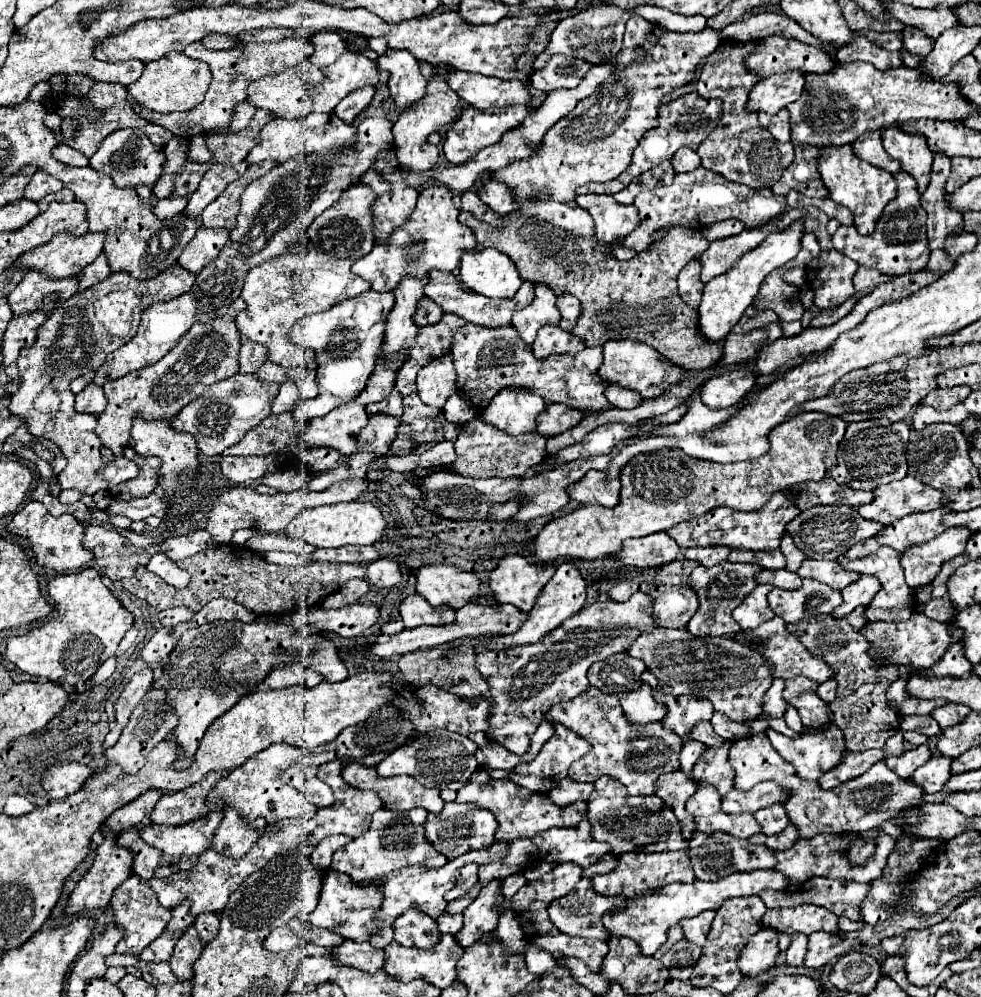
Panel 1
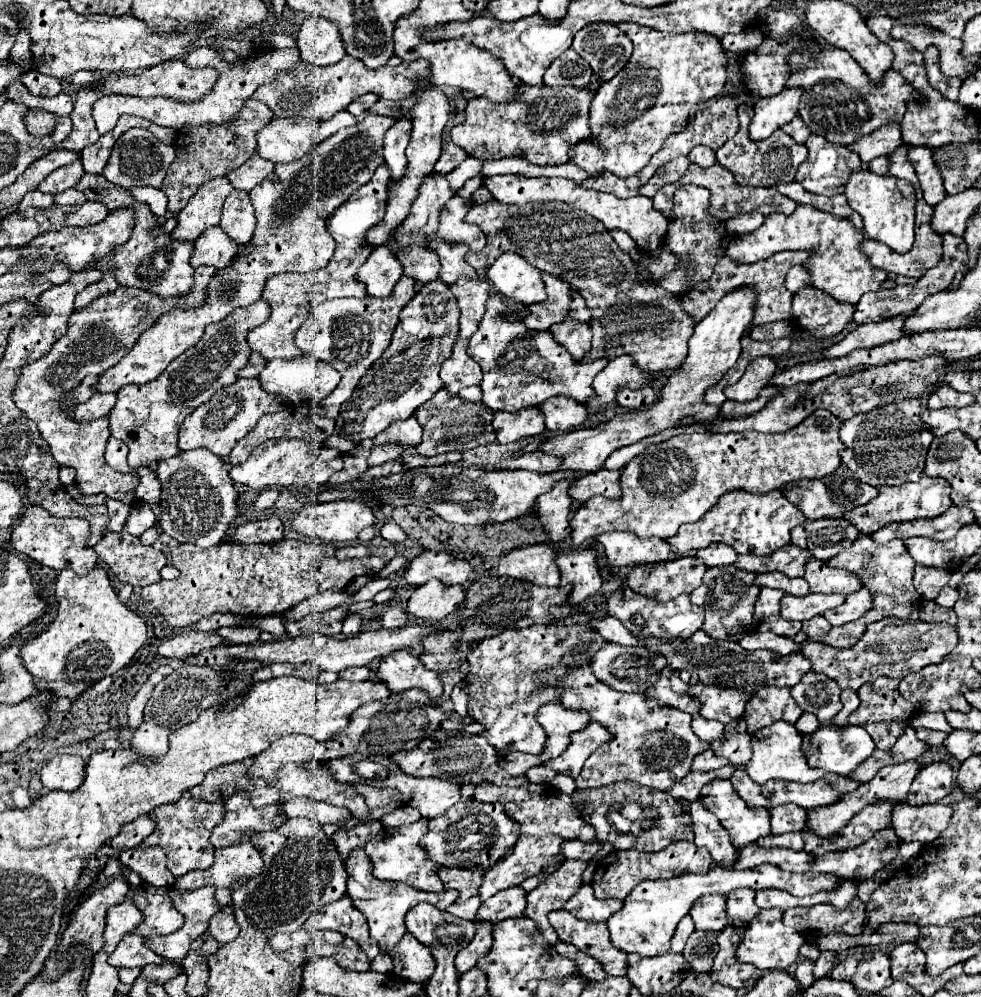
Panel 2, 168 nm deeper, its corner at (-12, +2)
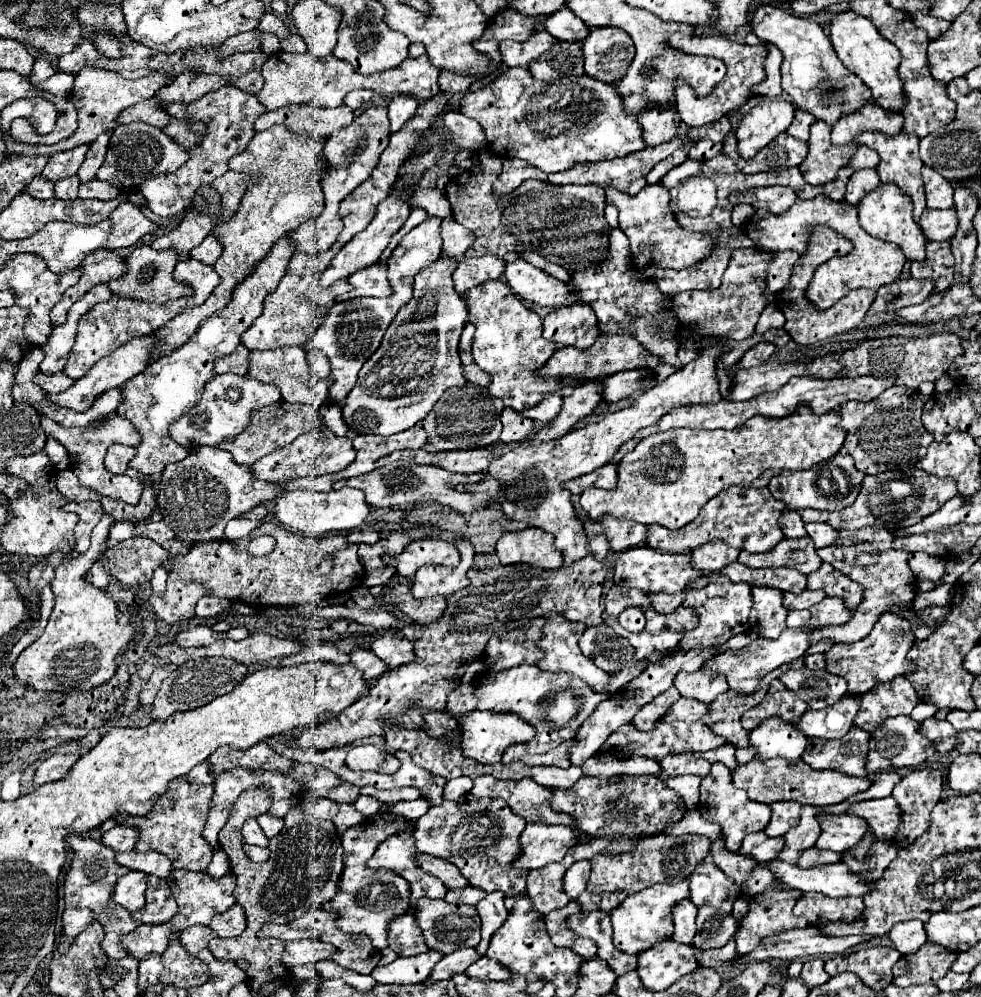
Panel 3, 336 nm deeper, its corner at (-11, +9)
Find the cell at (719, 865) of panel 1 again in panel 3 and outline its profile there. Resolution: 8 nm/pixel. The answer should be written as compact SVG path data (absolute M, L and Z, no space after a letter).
M811 847L811 849L801 853L799 867L809 869L809 867L815 867L815 865L831 865L831 863L839 863L839 861L841 861L841 853L819 851L817 847Z

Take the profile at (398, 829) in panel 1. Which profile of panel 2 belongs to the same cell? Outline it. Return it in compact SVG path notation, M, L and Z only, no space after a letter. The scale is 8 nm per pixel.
M420 818L418 822L406 824L406 826L384 826L378 836L374 840L370 840L364 850L374 866L374 876L378 880L396 880L396 882L404 882L410 884L414 888L420 890L428 890L428 892L440 892L444 888L438 872L436 872L436 862L424 852L424 848L420 848L418 840L428 832L428 818Z

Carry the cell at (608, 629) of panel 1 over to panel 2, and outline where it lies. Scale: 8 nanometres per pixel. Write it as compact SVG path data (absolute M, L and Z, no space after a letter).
M606 610L584 612L546 626L530 626L508 630L492 638L480 640L468 656L470 672L466 676L468 714L484 726L482 736L496 750L520 750L524 754L540 754L548 740L544 728L536 722L540 706L556 700L560 704L562 680L568 668L586 668L592 656L608 640L602 640L588 620L608 616Z

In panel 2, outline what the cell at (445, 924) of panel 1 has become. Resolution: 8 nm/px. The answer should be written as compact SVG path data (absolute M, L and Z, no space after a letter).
M472 896L470 900L466 900L466 902L462 902L462 904L452 904L452 906L448 908L448 912L450 912L452 916L458 916L458 918L476 920L478 908L480 908L480 900L478 900L478 896Z

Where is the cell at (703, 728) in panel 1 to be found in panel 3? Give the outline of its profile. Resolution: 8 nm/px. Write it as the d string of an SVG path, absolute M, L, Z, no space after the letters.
M679 697L679 701L675 701L661 719L663 721L699 721L703 719L705 713L707 713L707 705L703 705L701 701Z

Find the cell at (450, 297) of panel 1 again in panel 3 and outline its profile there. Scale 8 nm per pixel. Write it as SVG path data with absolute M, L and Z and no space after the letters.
M453 217L443 219L441 237L443 237L443 257L451 257L451 259L463 259L465 251L475 241L475 235L463 225L459 225Z

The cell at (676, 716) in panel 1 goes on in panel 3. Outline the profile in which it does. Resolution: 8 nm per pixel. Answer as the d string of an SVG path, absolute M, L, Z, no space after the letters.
M809 627L785 629L779 635L779 639L775 639L775 641L773 639L761 639L759 637L753 643L749 643L747 647L743 647L743 649L729 649L729 651L721 653L719 657L713 657L711 661L705 663L705 667L711 669L711 671L725 673L727 683L729 683L729 689L735 689L735 691L741 691L741 693L753 693L753 691L759 689L761 679L769 671L773 671L773 669L777 669L777 667L781 667L785 663L791 663L791 661L803 657L805 651L809 649L809 645L811 645L809 643Z

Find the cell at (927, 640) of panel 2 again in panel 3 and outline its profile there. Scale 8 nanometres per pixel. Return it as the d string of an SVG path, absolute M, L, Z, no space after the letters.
M885 613L885 615L881 615L881 619L875 623L873 631L865 639L857 641L855 645L835 645L829 653L825 653L827 671L847 679L849 695L863 695L869 689L877 687L879 683L887 683L887 681L915 669L915 665L911 661L907 661L907 651L911 649L913 641L915 641L915 637L907 629L907 623L905 623L905 627L899 623L899 631L897 631L897 615Z

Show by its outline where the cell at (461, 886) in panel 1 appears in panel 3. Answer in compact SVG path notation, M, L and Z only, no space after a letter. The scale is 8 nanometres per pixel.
M417 853L417 855L415 855L415 861L417 861L417 865L419 865L423 871L439 877L448 890L465 888L469 885L469 882L461 875L459 869L449 861L445 861L445 859Z

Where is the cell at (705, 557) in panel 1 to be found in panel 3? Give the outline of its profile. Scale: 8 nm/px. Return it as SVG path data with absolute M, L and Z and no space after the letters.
M715 541L715 543L705 543L699 549L695 549L691 553L691 563L695 565L695 569L703 571L703 573L713 573L723 569L725 565L733 563L737 559L739 551L731 549L731 545L723 543L723 541Z

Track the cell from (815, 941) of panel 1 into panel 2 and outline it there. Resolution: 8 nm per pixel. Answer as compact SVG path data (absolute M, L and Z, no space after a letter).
M822 950L816 964L814 964L814 978L824 978L832 970L832 964L836 962L838 954L832 950Z

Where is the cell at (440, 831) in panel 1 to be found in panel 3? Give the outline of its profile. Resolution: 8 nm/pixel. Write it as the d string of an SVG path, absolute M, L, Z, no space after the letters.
M467 793L459 801L443 801L443 805L431 807L417 819L413 835L417 839L417 851L451 861L473 887L515 897L527 891L525 881L529 871L513 867L515 857L519 857L519 833L523 833L525 825L523 817L511 813L505 801L479 799Z

